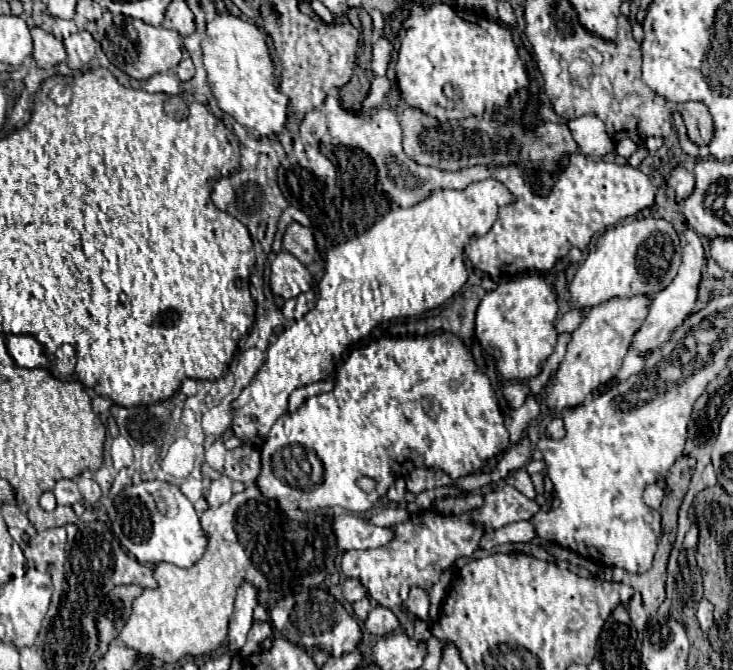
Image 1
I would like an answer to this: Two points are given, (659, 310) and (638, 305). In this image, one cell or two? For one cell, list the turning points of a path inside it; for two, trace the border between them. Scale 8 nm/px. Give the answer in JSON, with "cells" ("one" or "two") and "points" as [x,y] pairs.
{"cells":"two","points":[[616,380],[623,360],[627,355],[631,338],[643,325],[649,313],[650,299]]}

